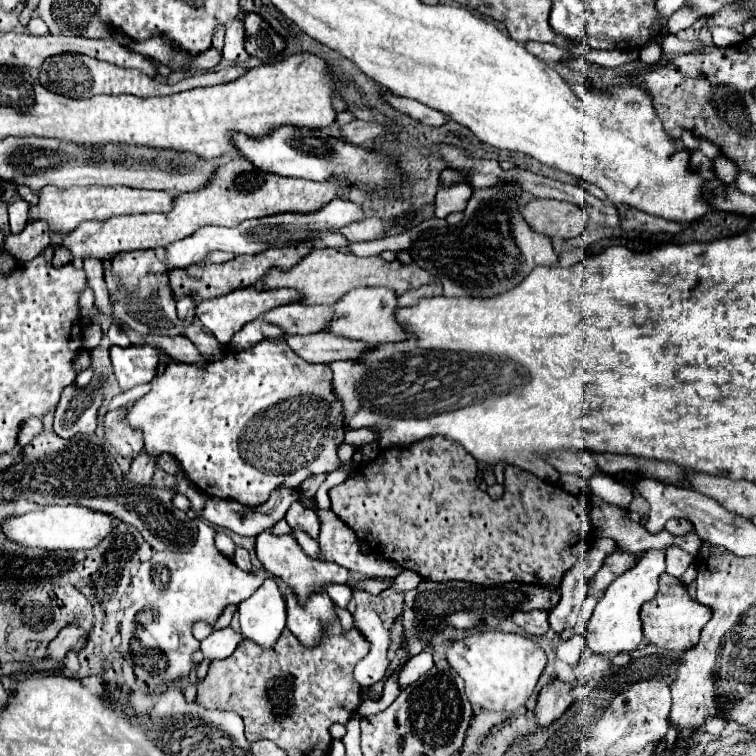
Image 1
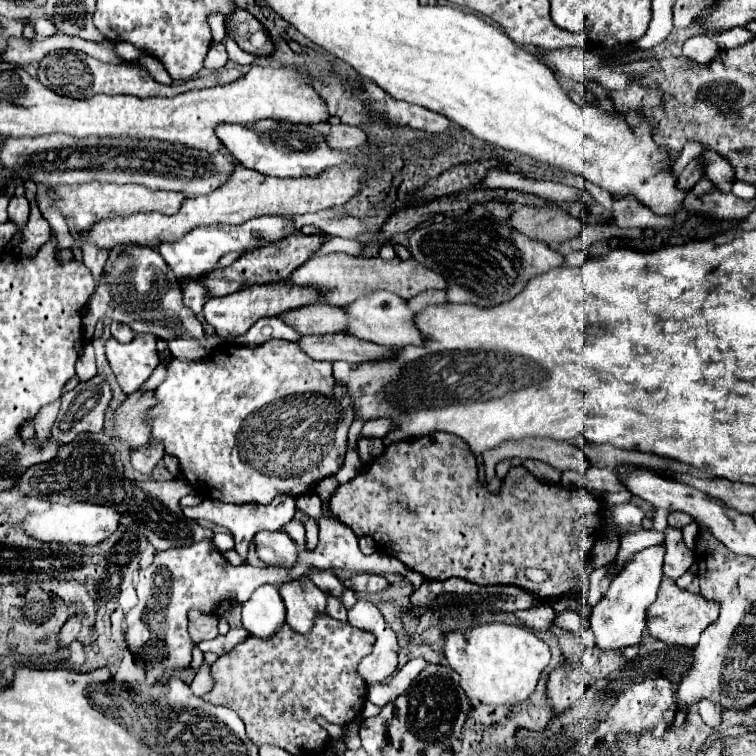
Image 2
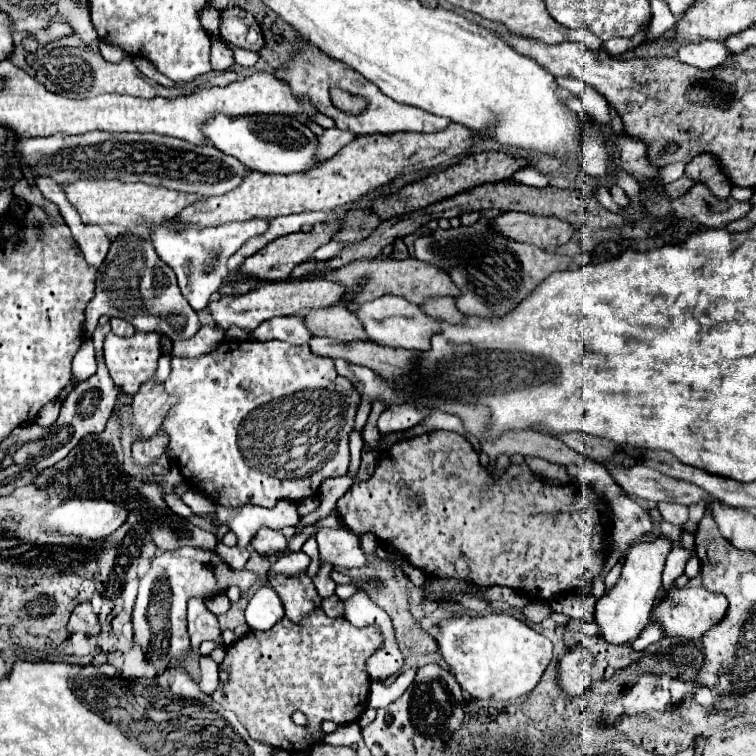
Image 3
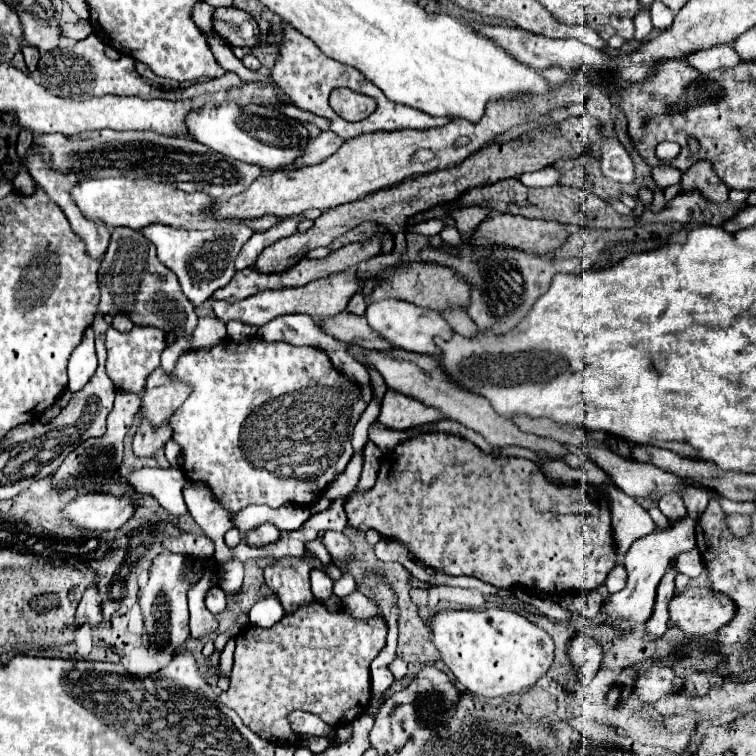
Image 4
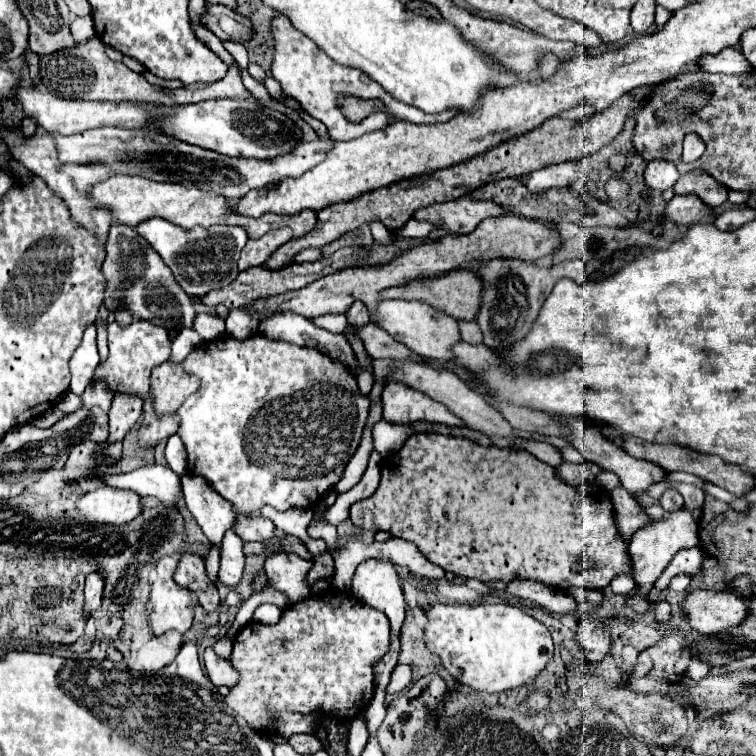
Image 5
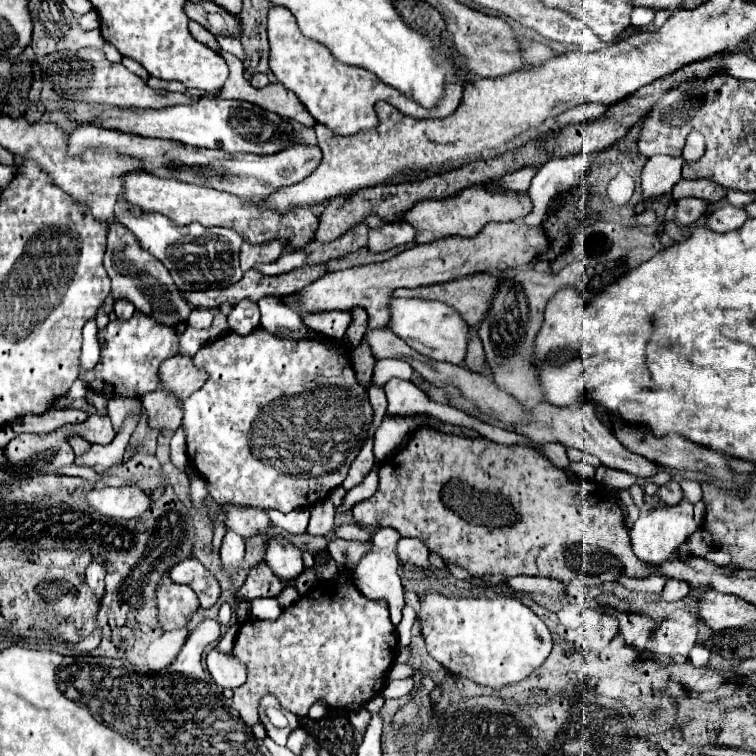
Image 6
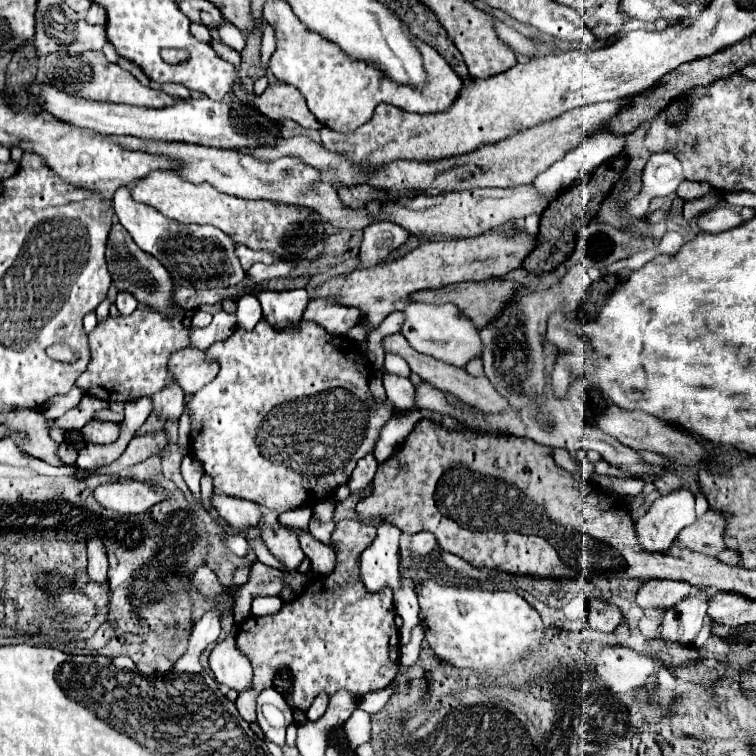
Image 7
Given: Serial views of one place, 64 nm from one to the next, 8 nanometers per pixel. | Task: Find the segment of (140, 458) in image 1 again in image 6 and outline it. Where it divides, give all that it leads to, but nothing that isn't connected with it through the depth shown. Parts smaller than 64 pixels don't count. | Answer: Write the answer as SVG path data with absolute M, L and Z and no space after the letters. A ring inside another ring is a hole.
M156 390L156 392L144 394L140 400L148 414L148 428L154 428L158 432L164 432L164 430L176 432L180 428L180 422L182 422L180 404L172 400L168 392Z

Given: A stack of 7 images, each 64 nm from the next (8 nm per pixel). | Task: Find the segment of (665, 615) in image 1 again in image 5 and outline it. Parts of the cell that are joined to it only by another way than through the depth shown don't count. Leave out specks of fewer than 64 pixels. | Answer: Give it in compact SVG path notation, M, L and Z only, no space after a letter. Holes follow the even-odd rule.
M692 590L682 602L682 612L692 630L700 634L726 632L742 622L746 616L746 602L732 592Z

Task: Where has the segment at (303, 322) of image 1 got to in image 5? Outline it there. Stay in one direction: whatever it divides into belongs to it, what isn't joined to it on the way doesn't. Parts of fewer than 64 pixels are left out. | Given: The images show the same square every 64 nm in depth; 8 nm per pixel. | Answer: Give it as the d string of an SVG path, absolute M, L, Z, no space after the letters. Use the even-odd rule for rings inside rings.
M368 322L360 328L356 326L350 326L346 324L342 336L360 336L360 340L364 342L364 348L366 352L372 356L372 358L418 358L418 354L412 354L406 346L398 344L394 338L390 338L384 330L380 330L376 324Z

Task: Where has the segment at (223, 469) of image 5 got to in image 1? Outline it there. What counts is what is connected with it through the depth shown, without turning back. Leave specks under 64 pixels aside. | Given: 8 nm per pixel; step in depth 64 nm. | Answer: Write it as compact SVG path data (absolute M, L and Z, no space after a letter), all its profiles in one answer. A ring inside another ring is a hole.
M262 340L258 344L254 344L248 350L242 352L226 352L222 360L208 364L206 368L194 368L190 364L184 362L172 362L168 364L166 372L162 376L156 376L152 380L152 390L138 398L132 406L128 406L122 412L122 418L136 430L142 432L144 436L144 450L148 454L170 454L178 460L180 468L184 470L184 474L208 496L216 496L216 498L232 498L244 506L260 506L268 500L270 492L278 486L288 486L288 488L298 488L308 476L312 474L320 474L320 472L332 472L338 468L338 458L336 458L336 450L342 444L344 438L344 414L342 414L342 404L336 400L334 392L332 392L332 372L326 364L310 364L304 362L300 356L296 356L282 340L274 342L274 340Z

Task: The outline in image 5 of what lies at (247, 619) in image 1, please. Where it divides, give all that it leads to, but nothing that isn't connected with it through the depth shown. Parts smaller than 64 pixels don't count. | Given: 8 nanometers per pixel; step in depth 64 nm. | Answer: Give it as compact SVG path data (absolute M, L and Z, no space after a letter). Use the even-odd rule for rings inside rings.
M260 604L254 612L254 620L260 624L266 624L266 626L276 624L280 620L280 616L282 616L282 610L276 604Z

